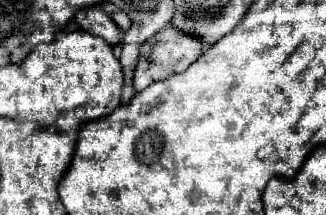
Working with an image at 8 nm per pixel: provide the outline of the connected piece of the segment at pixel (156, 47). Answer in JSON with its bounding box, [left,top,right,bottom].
[133,25,207,91]

